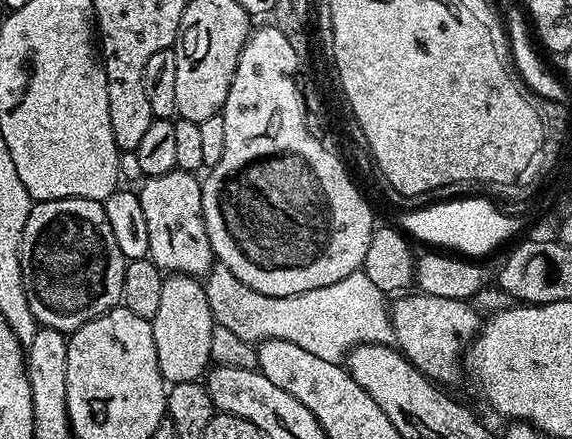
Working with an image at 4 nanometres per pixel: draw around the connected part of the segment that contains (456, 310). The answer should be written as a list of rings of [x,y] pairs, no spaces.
[[[422,292],[411,293],[396,297],[396,302],[392,301],[389,306],[395,333],[394,345],[425,377],[439,384],[442,383],[442,378],[450,376],[451,366],[461,362],[459,342],[474,342],[481,325],[481,317],[479,318],[478,312],[471,307],[470,301],[449,300],[445,296]]]

